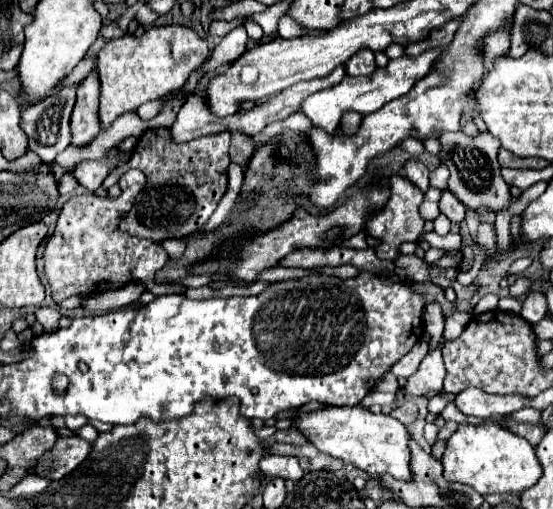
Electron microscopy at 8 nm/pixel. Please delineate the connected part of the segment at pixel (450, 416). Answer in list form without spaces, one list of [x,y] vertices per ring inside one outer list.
[[[454,402],[449,403],[442,412],[442,416],[446,421],[454,421],[458,424],[469,423],[469,424],[481,424],[485,420],[475,418],[472,416],[465,416],[456,407]]]

